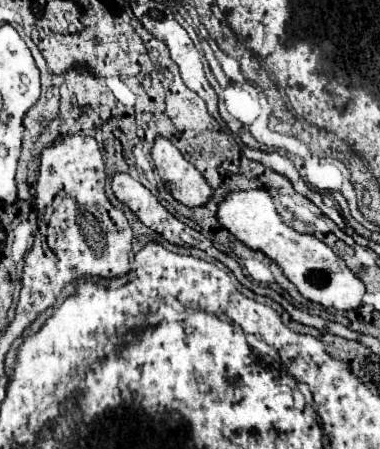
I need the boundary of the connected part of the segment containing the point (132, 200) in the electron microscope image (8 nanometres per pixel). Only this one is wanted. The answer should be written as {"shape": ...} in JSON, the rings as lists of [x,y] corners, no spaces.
{"shape":[[[119,173],[113,177],[113,193],[115,197],[125,203],[137,219],[163,235],[169,243],[183,247],[183,237],[187,237],[187,227],[183,227],[181,221],[177,221],[159,201],[157,197],[143,187],[137,179],[133,179],[127,173]]]}

